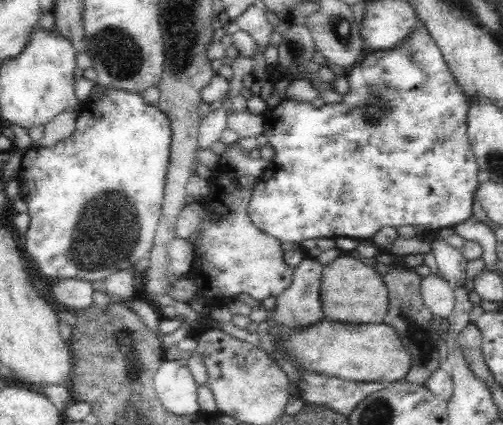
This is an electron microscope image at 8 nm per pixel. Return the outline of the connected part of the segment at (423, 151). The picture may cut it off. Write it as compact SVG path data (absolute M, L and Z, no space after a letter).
M419 22L418 28L404 39L394 50L388 52L367 51L366 56L347 70L347 79L351 91L344 95L338 104L326 103L320 108L311 102L300 102L293 99L283 99L273 109L268 109L262 117L264 119L264 136L268 144L275 150L270 166L260 176L248 204L248 216L258 230L278 239L280 244L290 242L298 247L308 238L335 238L339 236L372 240L373 236L384 227L424 226L426 231L452 227L468 220L473 216L472 199L479 187L477 174L479 171L475 154L468 143L466 112L468 112L468 97L458 86L456 79L449 70L447 63L439 50L436 41L432 39L426 27Z

